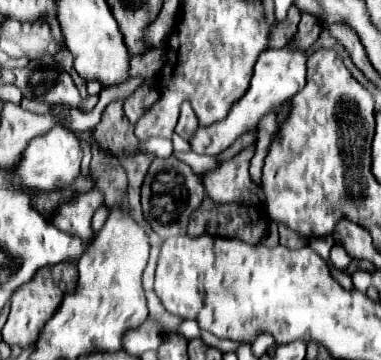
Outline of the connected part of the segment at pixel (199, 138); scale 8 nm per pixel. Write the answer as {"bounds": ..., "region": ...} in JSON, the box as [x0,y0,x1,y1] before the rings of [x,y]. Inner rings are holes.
{"bounds":[191,48,305,154],"region":[[[281,48],[281,50],[271,50],[271,52],[263,52],[255,64],[255,72],[249,84],[249,90],[231,106],[227,118],[199,128],[195,138],[191,140],[191,148],[197,154],[221,154],[225,148],[229,148],[239,136],[243,136],[245,132],[253,132],[255,126],[259,124],[259,120],[263,116],[267,116],[271,110],[275,110],[277,106],[281,106],[283,102],[291,100],[305,82],[305,54],[297,52],[297,50],[289,50],[289,48]]]}

